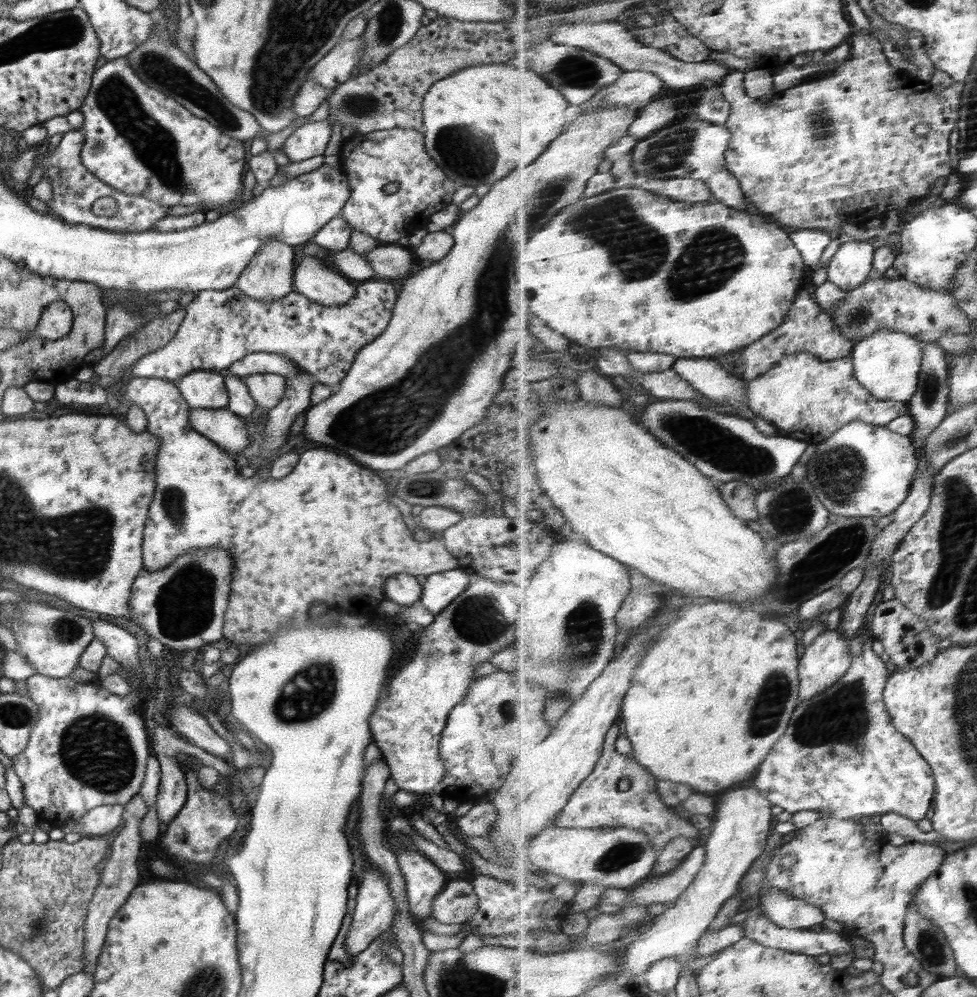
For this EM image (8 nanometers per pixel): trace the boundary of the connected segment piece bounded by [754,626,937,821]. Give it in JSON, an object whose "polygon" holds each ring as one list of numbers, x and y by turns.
{"polygon":[[864,626,859,636,868,638,862,654,855,657,851,669,838,684,797,706,792,724,759,769,754,784,762,790,762,794,766,794,766,798,770,798,773,806,781,806,792,814,802,810,833,813,844,808,856,808,860,816,883,816,891,812,916,821,924,820,928,818,937,796,934,770,918,752,913,739,894,724,893,714,885,703,891,675,886,662,872,648,875,638,870,634,869,627]]}

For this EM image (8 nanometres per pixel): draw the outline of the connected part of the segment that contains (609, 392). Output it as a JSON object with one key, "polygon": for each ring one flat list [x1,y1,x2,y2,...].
{"polygon":[[592,370,580,373,578,379,582,400,588,403,598,404,598,406,614,406,622,408,624,404,624,392,616,388,610,380,600,376]]}

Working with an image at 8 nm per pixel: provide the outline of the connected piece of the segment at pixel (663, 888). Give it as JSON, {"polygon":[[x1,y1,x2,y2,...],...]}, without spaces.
{"polygon":[[701,844,675,872,654,880,649,879,643,885,630,890,629,904,631,906,674,904,697,880,700,870,704,867,706,854,707,849]]}

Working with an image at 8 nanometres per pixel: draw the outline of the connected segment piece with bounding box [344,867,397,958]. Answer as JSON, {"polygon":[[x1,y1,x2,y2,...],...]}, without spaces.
{"polygon":[[376,867,373,870,362,872,362,882,357,887,356,908,344,940,344,950,346,950,346,954,350,958,354,958,362,950,366,950,374,939,382,935,386,930,390,930,392,923,394,923,394,916,397,914,397,908,391,898,390,888,388,888,386,880,381,872,376,870]]}

